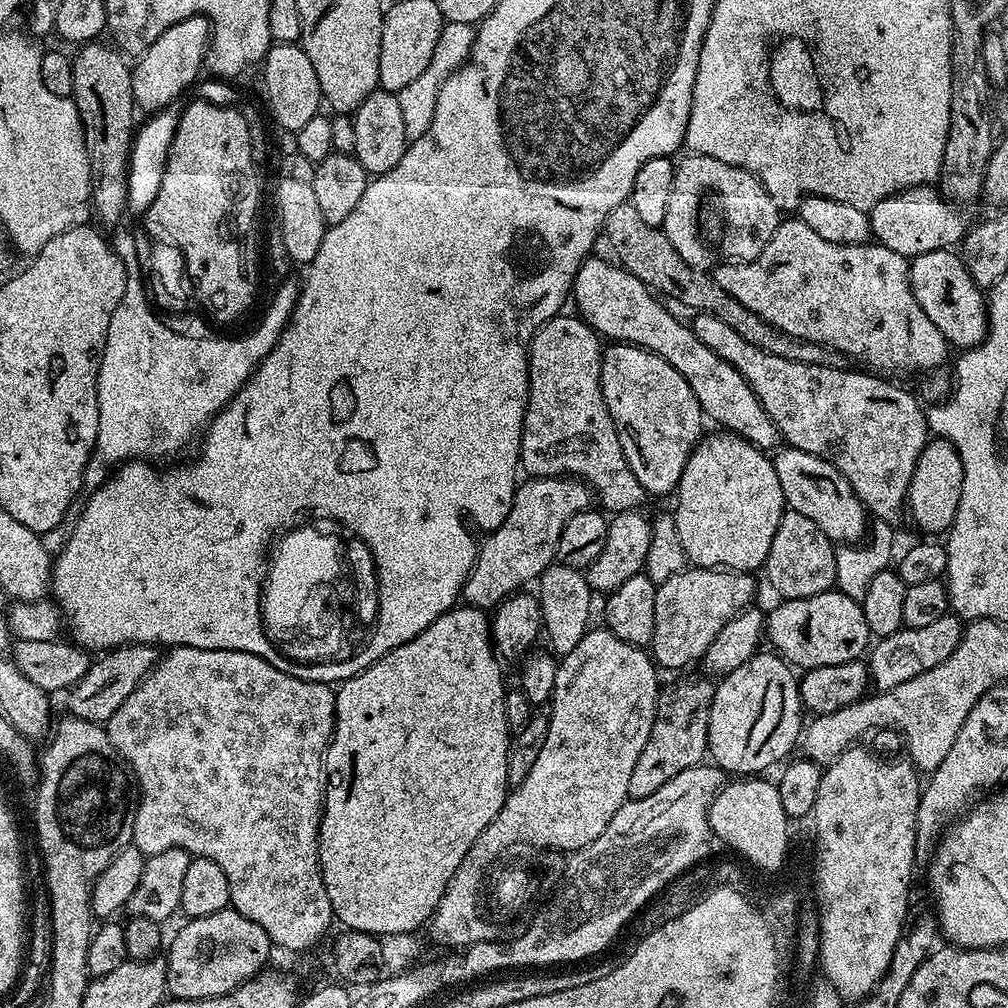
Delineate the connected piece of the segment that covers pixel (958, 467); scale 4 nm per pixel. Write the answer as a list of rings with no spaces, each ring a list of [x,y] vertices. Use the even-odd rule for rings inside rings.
[[[929,439],[914,466],[906,501],[907,515],[912,515],[913,522],[924,531],[924,534],[944,531],[947,533],[951,529],[958,514],[958,502],[962,502],[963,481],[962,458],[955,446],[949,440]]]

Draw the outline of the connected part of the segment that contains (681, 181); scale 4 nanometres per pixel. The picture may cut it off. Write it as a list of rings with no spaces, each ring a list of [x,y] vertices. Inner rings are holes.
[[[695,154],[685,157],[676,164],[670,206],[666,206],[663,229],[670,246],[682,254],[682,262],[697,270],[715,270],[720,264],[758,258],[782,219],[781,209],[761,186],[760,179],[718,162],[718,158]]]

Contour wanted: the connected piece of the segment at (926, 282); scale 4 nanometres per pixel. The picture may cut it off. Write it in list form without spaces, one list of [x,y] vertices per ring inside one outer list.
[[[939,248],[911,257],[908,277],[914,298],[918,298],[918,306],[922,306],[926,318],[942,330],[953,349],[967,350],[984,341],[988,332],[988,306],[985,293],[976,285],[974,278],[970,278],[963,259],[954,253],[947,248]]]

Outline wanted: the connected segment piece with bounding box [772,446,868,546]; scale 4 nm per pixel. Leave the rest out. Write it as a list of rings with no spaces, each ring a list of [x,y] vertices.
[[[791,446],[779,449],[772,461],[778,482],[781,483],[785,505],[791,511],[816,522],[833,543],[852,546],[865,537],[868,530],[867,511],[845,476],[832,463]]]

